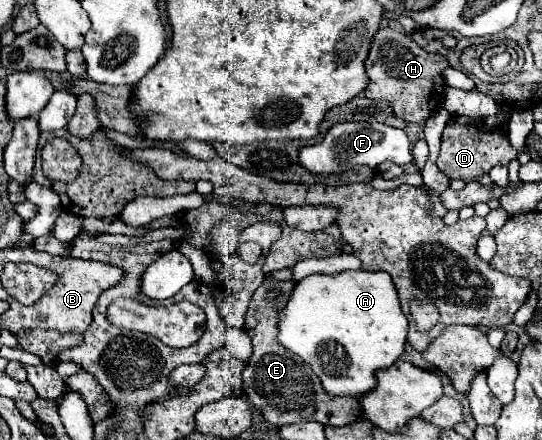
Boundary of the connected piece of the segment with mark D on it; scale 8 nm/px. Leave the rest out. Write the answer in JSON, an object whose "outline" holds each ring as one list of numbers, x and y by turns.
{"outline":[[453,115,447,121,447,127,441,135,441,153,437,159,437,167,449,177,449,179,463,179,463,181,475,181,483,175,487,175,495,165,509,165,519,153,511,147,505,129,491,129,485,123,471,119,471,117,457,117]]}

